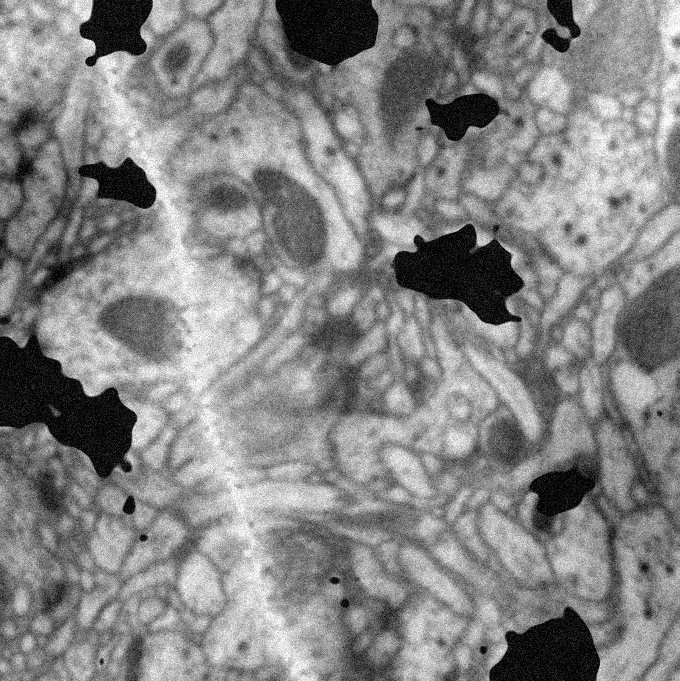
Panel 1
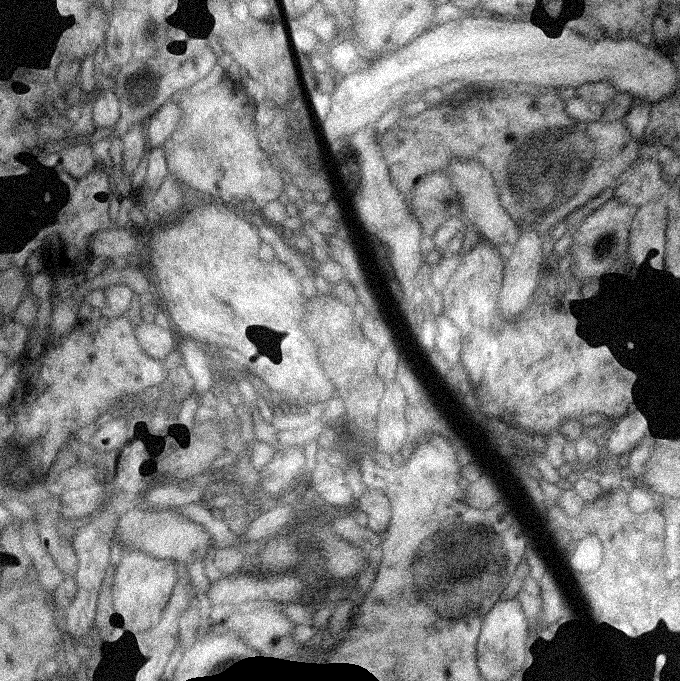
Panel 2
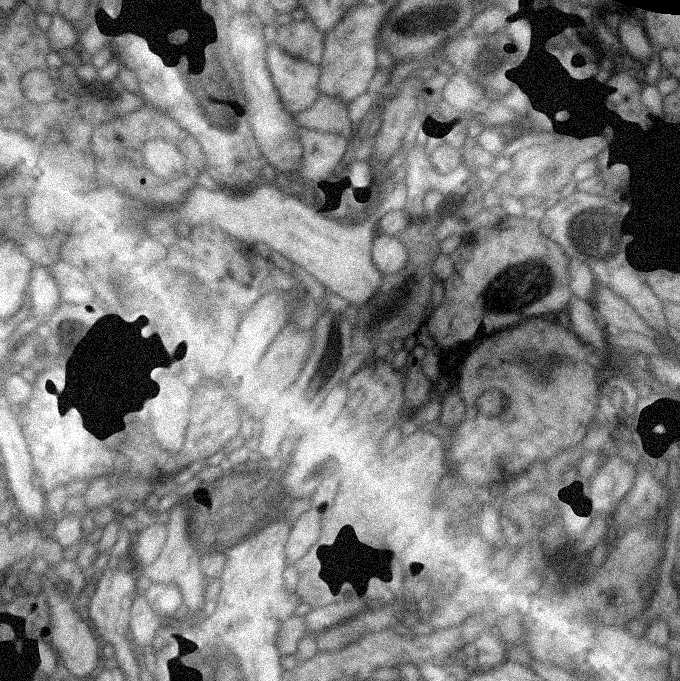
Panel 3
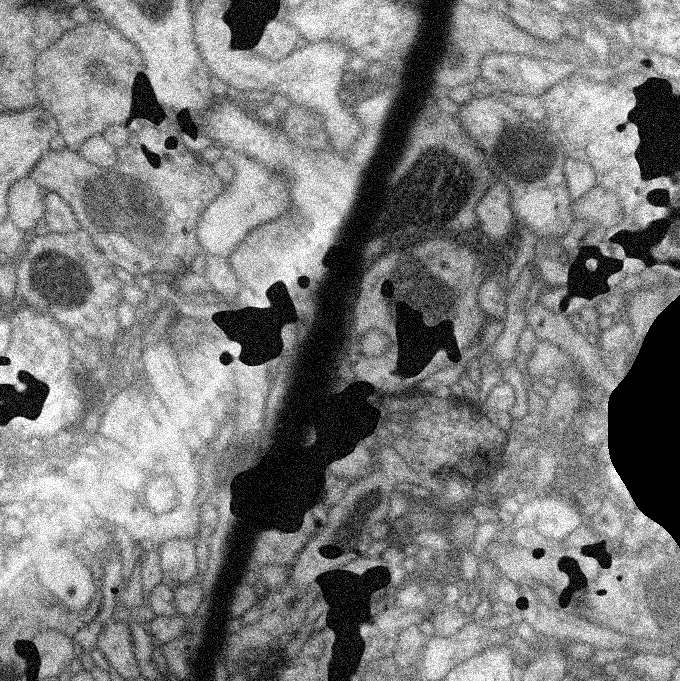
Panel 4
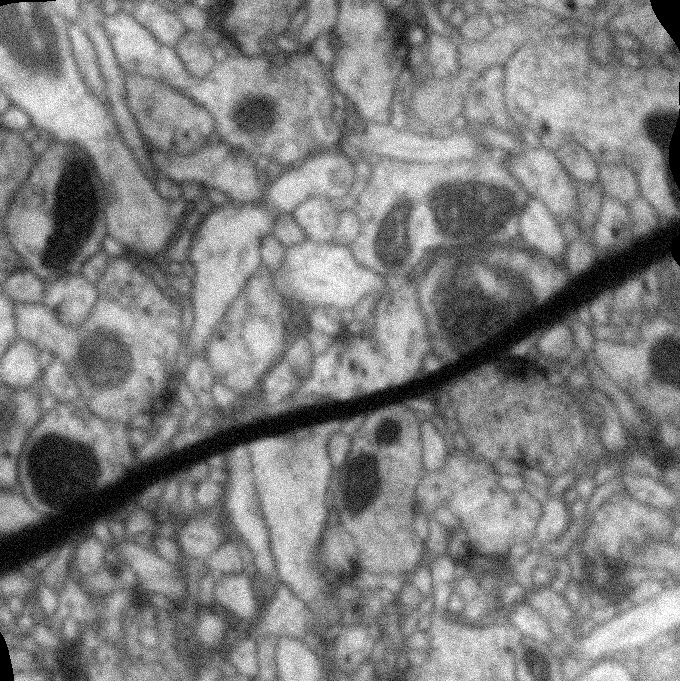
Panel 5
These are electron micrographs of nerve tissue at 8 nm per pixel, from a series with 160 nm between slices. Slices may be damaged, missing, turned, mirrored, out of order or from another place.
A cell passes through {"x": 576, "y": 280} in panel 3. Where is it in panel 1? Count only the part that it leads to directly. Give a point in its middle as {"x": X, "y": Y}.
{"x": 548, "y": 88}

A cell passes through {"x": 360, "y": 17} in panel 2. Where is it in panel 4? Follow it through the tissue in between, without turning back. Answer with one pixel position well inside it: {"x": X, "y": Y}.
{"x": 269, "y": 38}

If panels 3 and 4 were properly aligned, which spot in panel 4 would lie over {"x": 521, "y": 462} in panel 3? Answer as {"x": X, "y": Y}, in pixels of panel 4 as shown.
{"x": 414, "y": 393}

